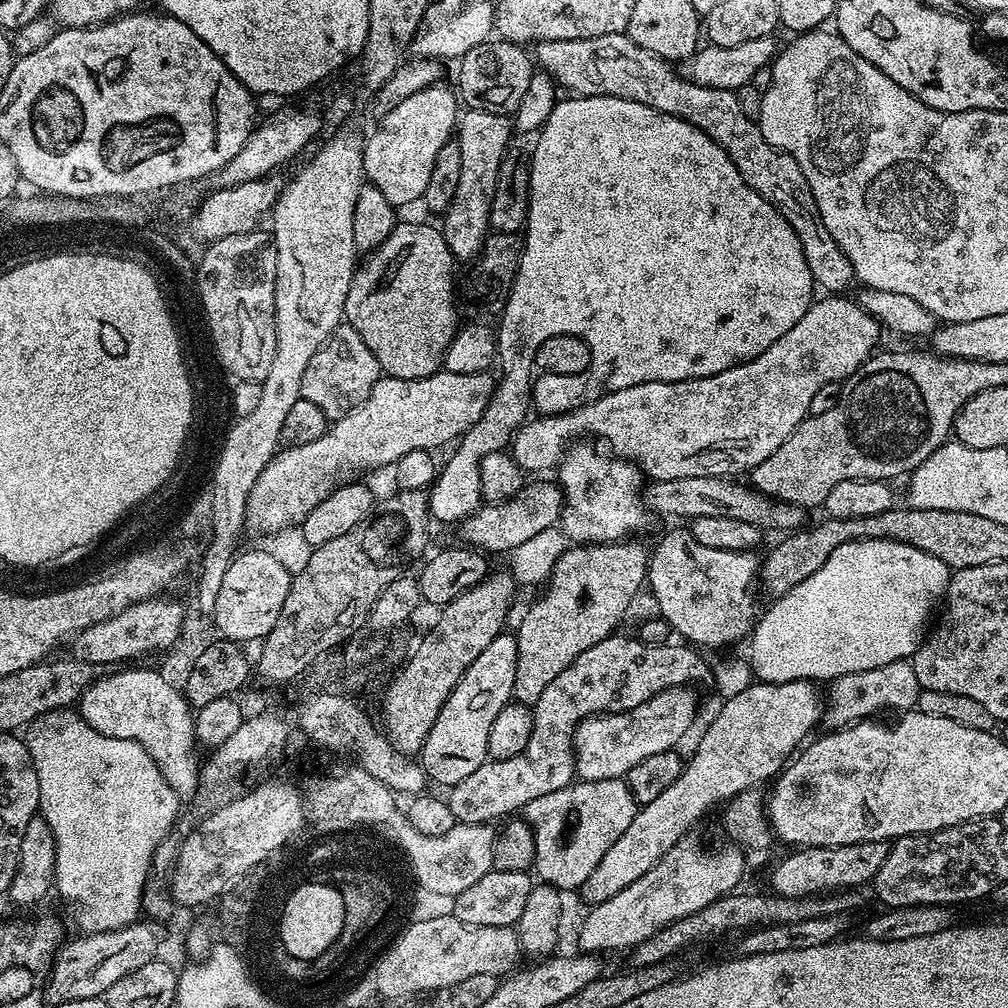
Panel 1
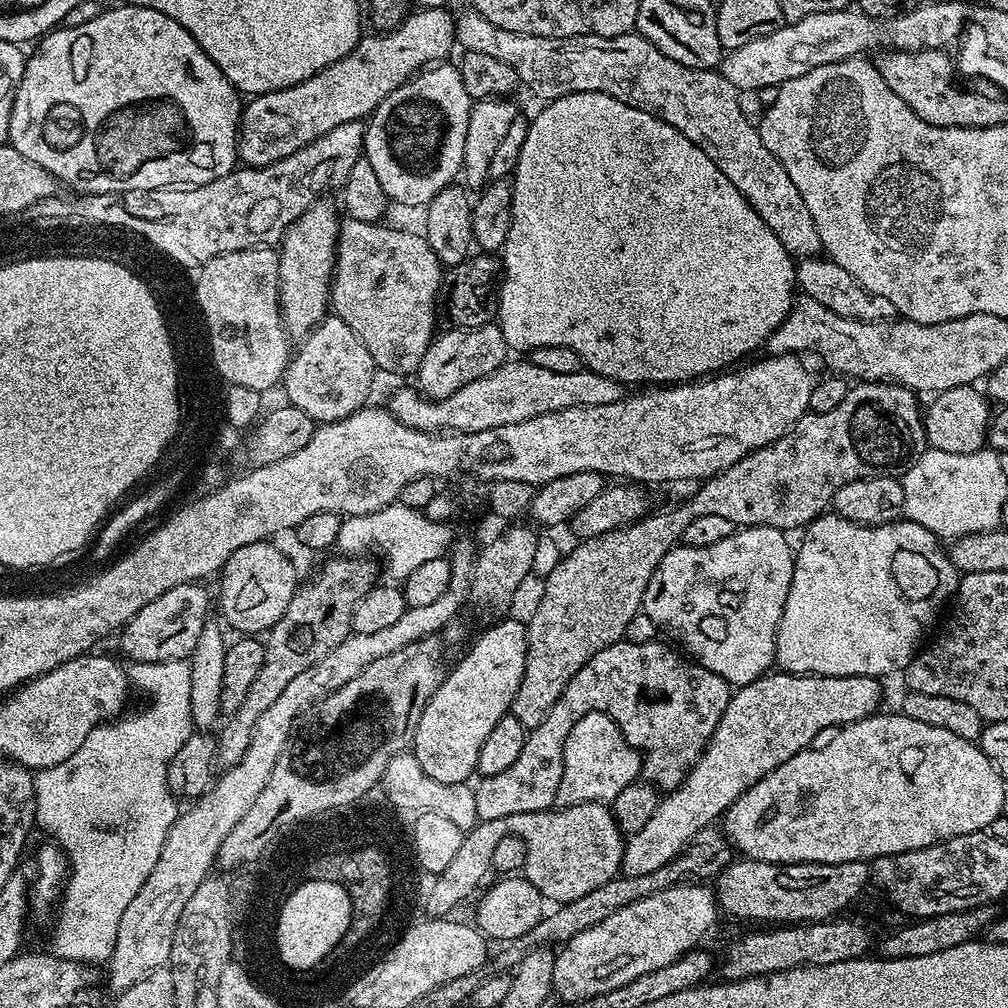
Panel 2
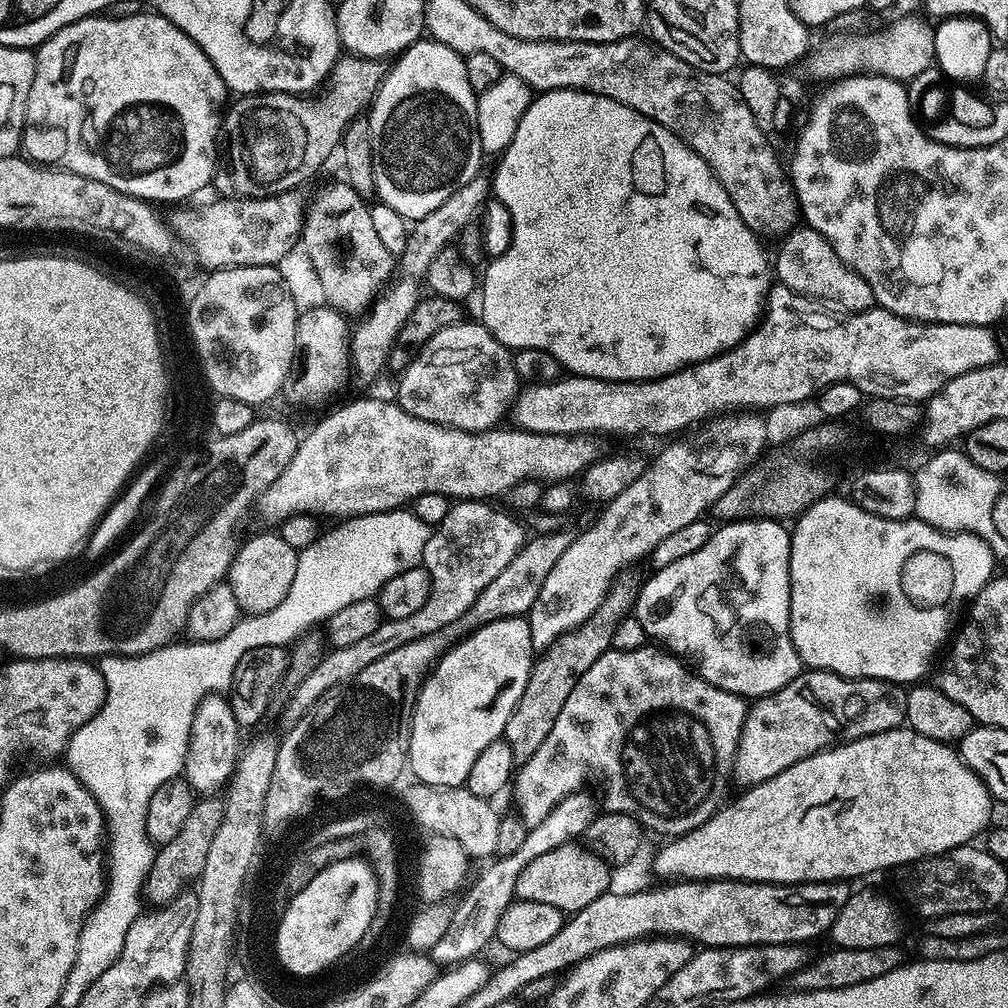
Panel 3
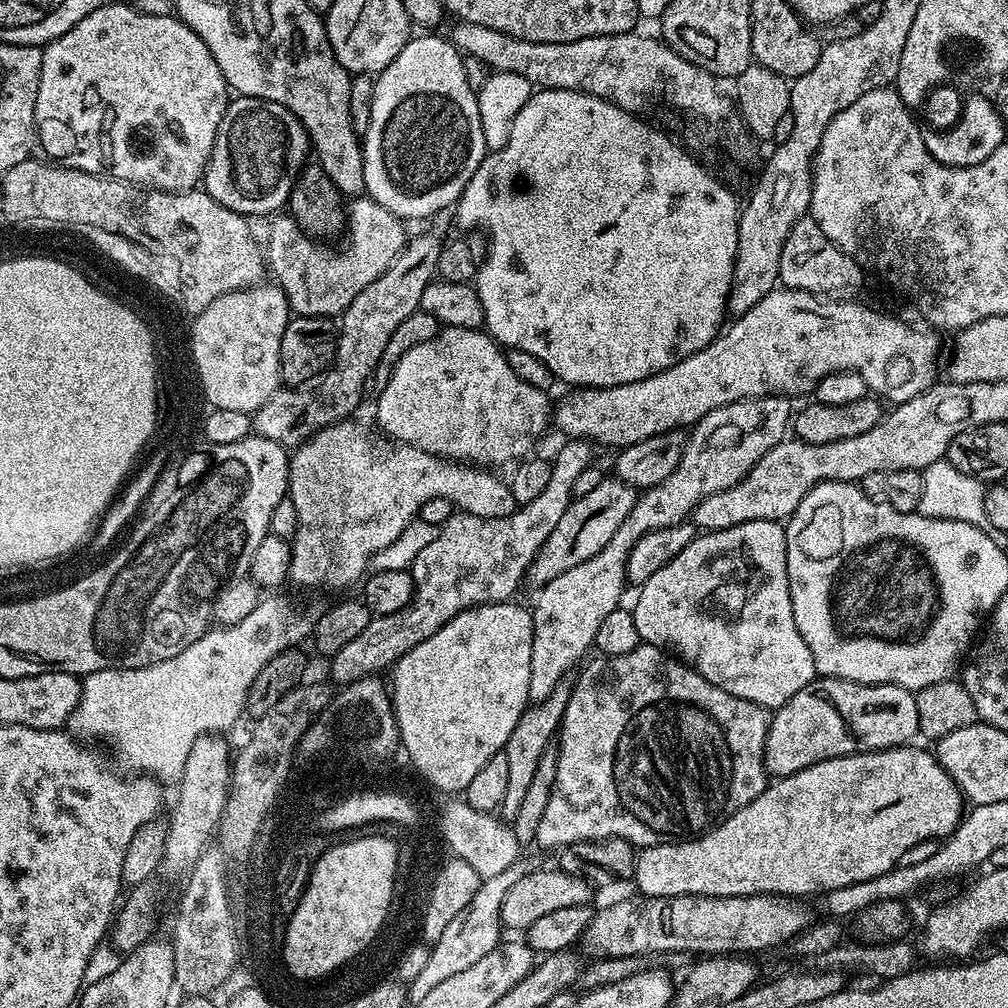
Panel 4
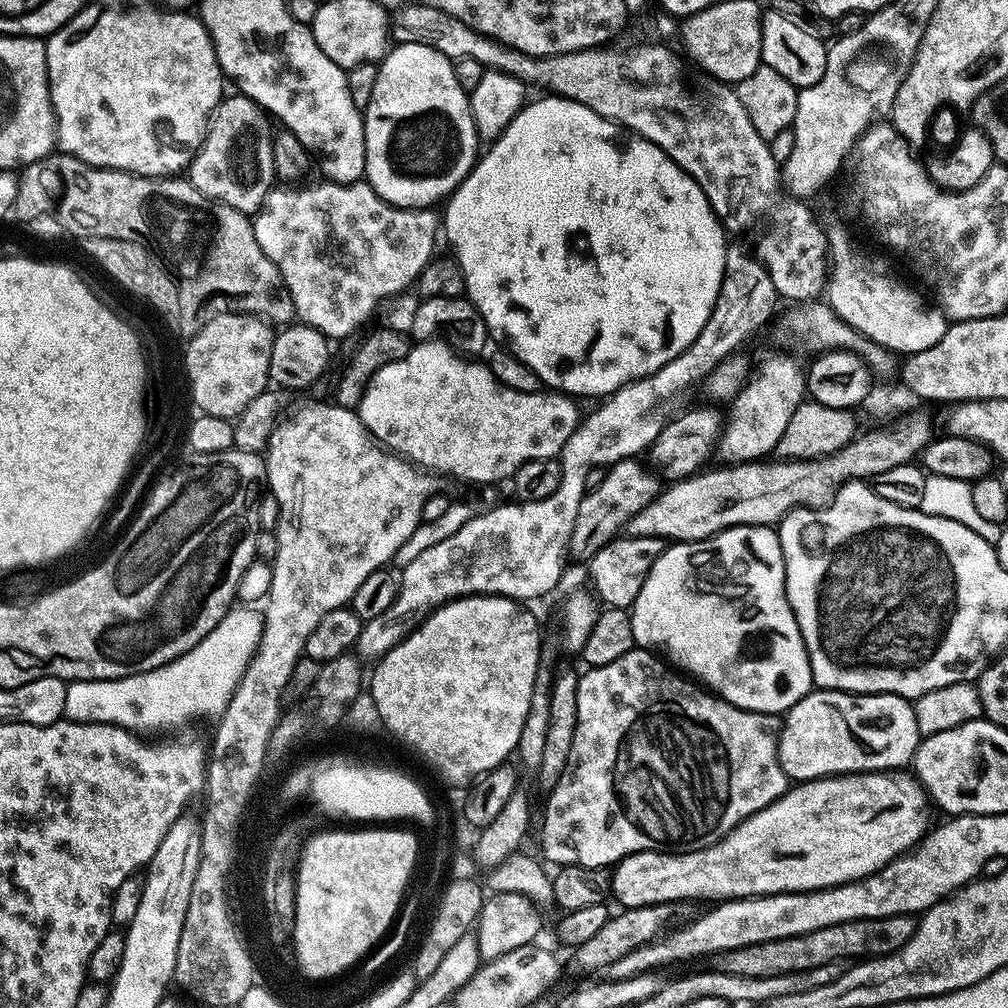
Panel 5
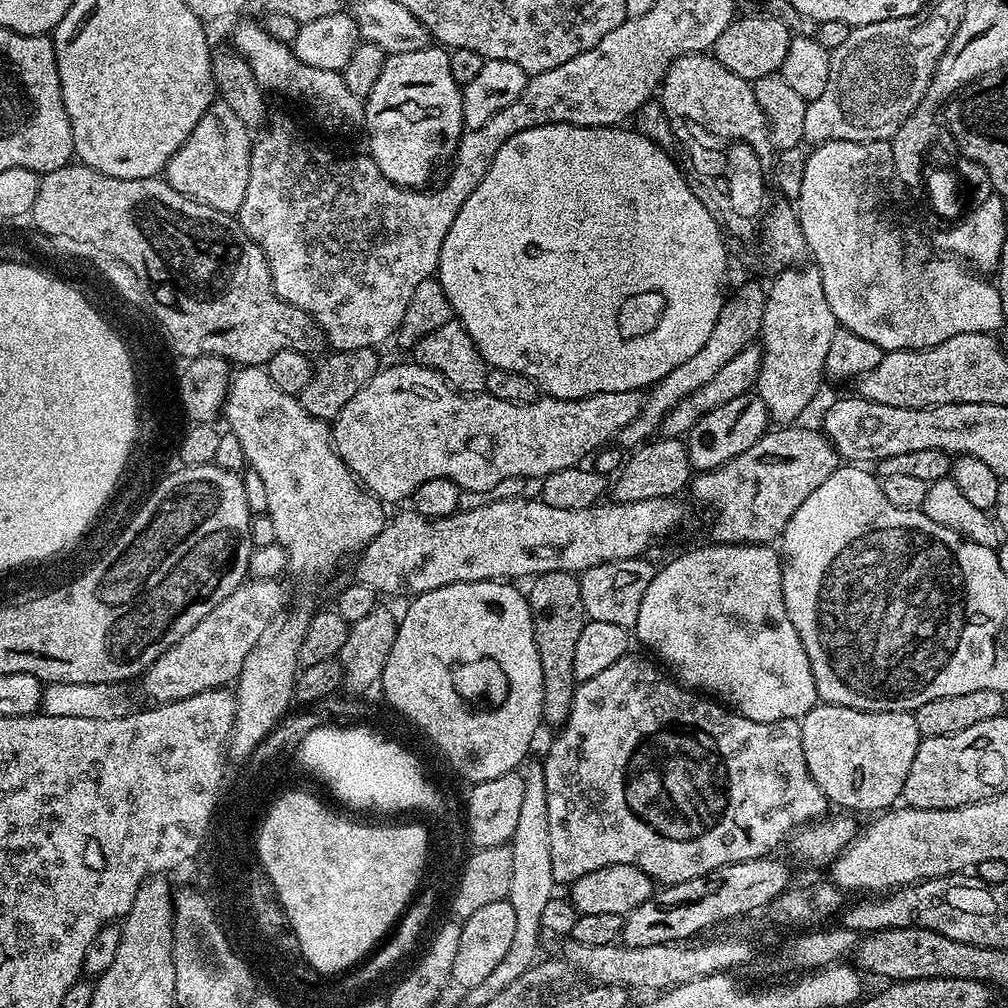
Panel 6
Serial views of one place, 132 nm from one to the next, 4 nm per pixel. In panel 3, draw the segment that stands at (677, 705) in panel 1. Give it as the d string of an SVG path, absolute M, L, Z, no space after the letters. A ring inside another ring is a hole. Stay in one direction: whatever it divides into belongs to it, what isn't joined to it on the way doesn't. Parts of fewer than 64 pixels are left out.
M587 790L572 792L559 802L538 824L529 829L526 841L522 842L521 849L508 856L502 856L491 861L478 876L478 880L471 886L470 892L462 902L455 905L454 914L447 924L442 937L430 949L432 959L442 966L452 966L464 960L473 959L480 954L488 944L495 939L498 918L505 913L516 896L518 876L534 859L542 854L549 853L560 845L575 841L589 828L590 822L598 814L595 798Z

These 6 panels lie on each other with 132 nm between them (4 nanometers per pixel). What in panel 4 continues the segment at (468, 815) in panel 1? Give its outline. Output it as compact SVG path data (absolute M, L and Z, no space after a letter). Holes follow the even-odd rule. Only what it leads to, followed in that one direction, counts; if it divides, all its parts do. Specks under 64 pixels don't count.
M641 642L634 650L630 650L630 654L600 656L595 659L589 659L579 669L581 670L580 677L574 680L566 714L560 722L556 748L558 758L556 781L552 786L550 800L546 802L546 814L542 814L542 823L538 826L538 834L535 838L537 845L541 844L544 848L564 848L567 844L572 846L597 840L622 838L637 849L642 849L655 844L675 842L699 836L701 832L707 832L709 828L716 827L728 816L732 816L750 802L754 802L754 798L758 798L758 794L762 794L762 790L768 788L770 773L764 764L764 747L770 719L769 709L750 702L746 698L738 698L706 682L706 678L702 678L693 668L688 667L665 649L654 647L650 642Z

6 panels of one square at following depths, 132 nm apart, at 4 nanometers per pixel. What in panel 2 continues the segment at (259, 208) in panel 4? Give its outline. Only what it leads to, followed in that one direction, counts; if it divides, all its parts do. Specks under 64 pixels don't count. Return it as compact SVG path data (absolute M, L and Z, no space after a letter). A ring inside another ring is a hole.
M448 8L409 11L397 28L385 34L365 35L338 62L318 74L277 92L261 92L243 105L238 133L238 160L247 167L270 166L344 122L363 121L398 86L417 72L449 59L457 47L456 21Z

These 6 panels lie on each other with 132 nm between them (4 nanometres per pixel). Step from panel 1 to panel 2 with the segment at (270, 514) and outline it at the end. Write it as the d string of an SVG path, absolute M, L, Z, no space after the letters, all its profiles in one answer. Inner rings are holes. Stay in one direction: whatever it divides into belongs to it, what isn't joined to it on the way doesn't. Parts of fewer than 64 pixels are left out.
M505 359L504 363L498 365L490 374L462 386L462 390L441 400L430 400L415 387L400 388L393 394L392 401L387 402L386 408L405 426L419 432L467 434L478 430L494 430L494 426L510 426L514 422L526 422L530 418L538 418L542 414L550 414L574 406L606 406L610 402L623 400L626 395L625 389L618 381L606 378L597 372L581 370L574 374L554 374L550 370L542 370L542 366L534 366L531 359L512 359Z

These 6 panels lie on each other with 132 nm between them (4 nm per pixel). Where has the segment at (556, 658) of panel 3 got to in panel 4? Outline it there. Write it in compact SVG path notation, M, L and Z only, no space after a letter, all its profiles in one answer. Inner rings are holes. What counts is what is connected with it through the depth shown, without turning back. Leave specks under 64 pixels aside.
M561 682L553 692L543 697L541 704L533 703L525 708L520 715L518 726L510 730L510 738L504 743L503 752L506 754L506 762L510 769L510 778L506 785L506 798L502 798L498 809L499 819L504 822L511 822L518 814L518 806L522 803L522 797L526 794L534 773L538 770L538 758L553 743L554 737L560 729L560 722L566 714L568 699L572 693L573 685L568 682Z

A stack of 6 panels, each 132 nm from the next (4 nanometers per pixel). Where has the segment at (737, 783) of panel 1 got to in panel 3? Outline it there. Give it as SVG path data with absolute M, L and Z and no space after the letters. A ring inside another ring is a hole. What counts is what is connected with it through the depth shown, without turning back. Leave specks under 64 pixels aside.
M801 671L782 690L759 697L749 707L736 747L736 762L732 765L735 783L737 780L744 784L740 786L761 784L782 774L782 770L794 766L794 762L802 762L802 758L810 758L815 752L822 752L837 742L857 740L901 727L906 721L907 697L908 693L901 685L891 684L888 680L850 680L833 672Z

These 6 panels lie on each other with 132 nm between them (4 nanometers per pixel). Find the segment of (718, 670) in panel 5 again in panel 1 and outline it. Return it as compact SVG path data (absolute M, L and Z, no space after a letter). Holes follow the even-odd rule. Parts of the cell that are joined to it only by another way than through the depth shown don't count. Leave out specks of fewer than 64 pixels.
M687 527L668 532L650 552L650 588L656 598L655 611L665 620L669 629L676 632L689 645L704 648L724 648L736 644L747 637L756 627L758 608L754 604L754 584L762 572L761 557L755 551L735 552L734 550L714 550L701 546Z

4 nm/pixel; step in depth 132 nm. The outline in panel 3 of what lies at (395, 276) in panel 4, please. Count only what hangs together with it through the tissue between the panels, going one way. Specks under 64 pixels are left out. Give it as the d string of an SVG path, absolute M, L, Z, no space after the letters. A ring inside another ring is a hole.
M481 174L481 175L475 176L474 178L470 178L470 182L466 182L466 186L458 186L458 190L454 190L454 194L450 194L450 198L446 198L446 202L442 202L442 206L438 206L438 210L430 210L430 214L426 214L426 218L422 218L421 220L415 221L415 223L413 223L411 225L411 227L409 227L409 228L412 228L412 229L409 230L409 232L408 232L408 241L406 241L405 244L404 244L404 253L402 253L401 256L400 256L400 253L399 253L399 256L398 256L398 268L399 268L399 271L400 271L400 268L401 268L401 270L404 271L405 274L408 275L408 276L404 277L388 294L386 292L380 299L377 299L375 301L375 303L373 303L372 307L368 309L368 311L367 311L366 315L363 317L363 319L361 319L359 321L359 323L361 322L361 324L358 325L357 328L356 328L356 325L355 325L355 327L353 327L351 329L350 335L351 335L351 338L352 338L352 364L353 364L353 367L354 367L355 375L357 377L361 376L361 378L364 379L364 380L372 380L372 379L375 378L376 375L379 374L380 371L383 370L384 367L387 366L387 364L388 364L388 355L391 354L392 347L394 349L397 347L398 341L400 339L400 331L402 330L402 326L406 322L406 318L410 318L410 314L414 310L414 306L420 301L420 299L422 299L422 284L421 284L421 281L420 281L420 284L419 284L419 282L416 281L415 278L412 277L412 276L420 276L420 278L427 277L428 267L430 266L430 262L434 262L434 257L435 257L435 255L438 254L438 250L442 250L443 248L449 247L449 245L451 245L453 243L453 241L455 241L457 239L457 237L459 237L461 230L463 228L465 228L466 225L473 223L473 221L475 221L477 219L476 211L478 211L479 208L482 207L483 204L487 202L488 196L489 196L489 200L490 200L490 193L492 191L493 191L492 181L491 181L491 179L489 179L489 177L487 175Z

